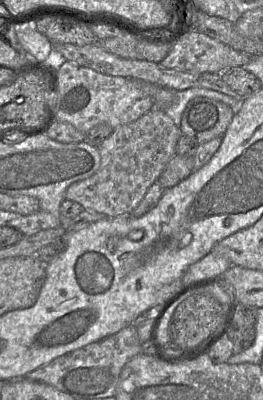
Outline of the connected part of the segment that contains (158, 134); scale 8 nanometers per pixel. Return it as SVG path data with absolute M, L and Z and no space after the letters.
M152 108L136 121L113 129L98 147L101 163L99 170L91 177L71 184L65 198L82 205L85 210L93 210L107 217L131 214L144 198L147 190L158 181L169 161L176 155L181 131L164 110Z

